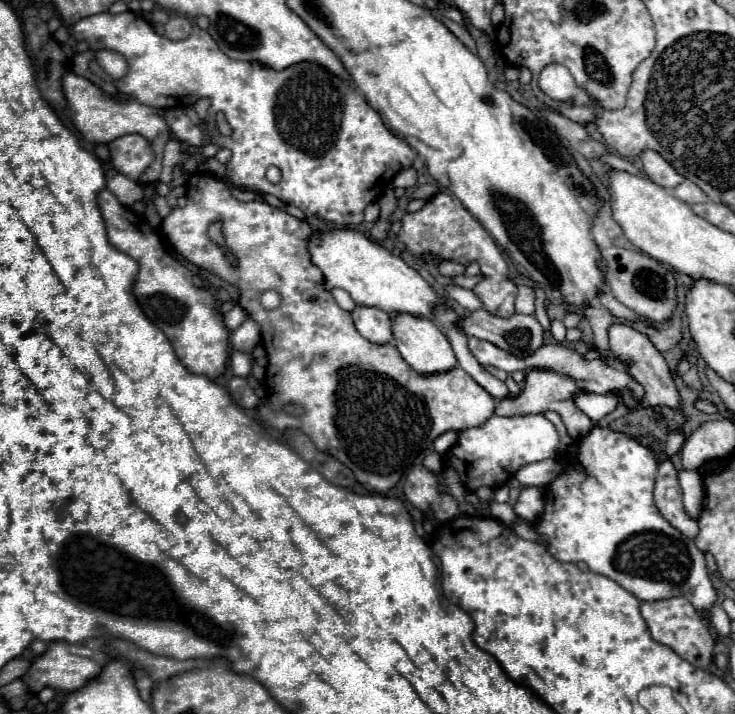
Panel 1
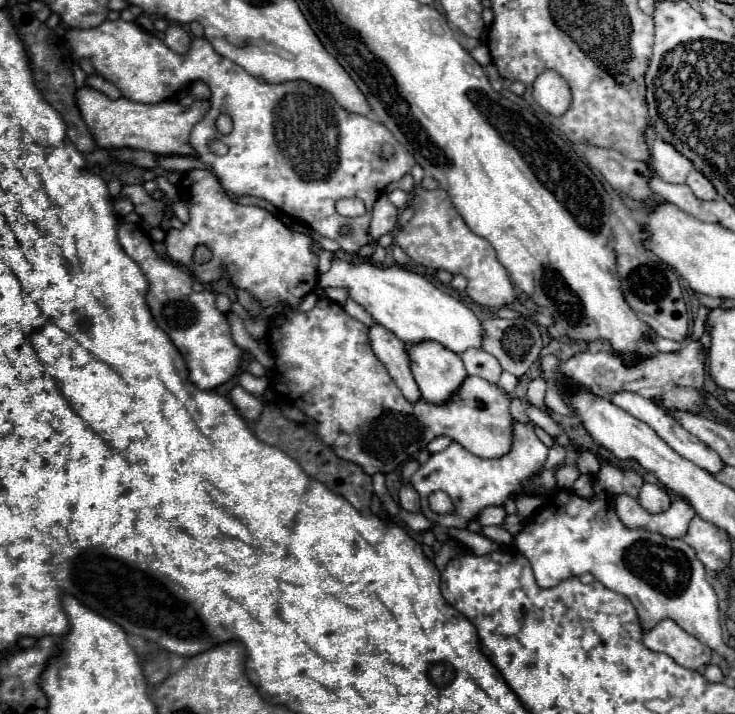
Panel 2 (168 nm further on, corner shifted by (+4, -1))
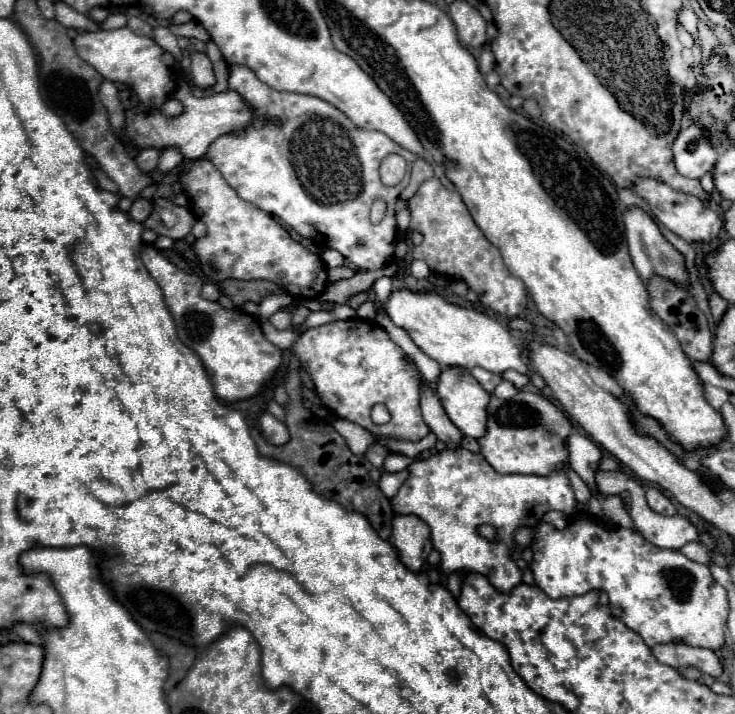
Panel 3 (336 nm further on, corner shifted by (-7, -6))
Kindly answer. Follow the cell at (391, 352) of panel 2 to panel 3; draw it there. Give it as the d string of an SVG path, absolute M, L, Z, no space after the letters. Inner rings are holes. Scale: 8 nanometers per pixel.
M419 377L419 381L421 381L421 413L423 413L425 423L437 435L439 441L443 441L449 449L457 449L463 437L461 431L451 423L451 419L447 417L443 405L439 403L429 383L423 377Z

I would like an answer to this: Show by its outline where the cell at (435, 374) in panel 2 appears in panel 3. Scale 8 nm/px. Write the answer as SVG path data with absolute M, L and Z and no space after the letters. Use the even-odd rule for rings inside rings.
M463 367L443 369L437 379L437 397L463 435L479 439L485 435L489 393L479 387L479 381Z

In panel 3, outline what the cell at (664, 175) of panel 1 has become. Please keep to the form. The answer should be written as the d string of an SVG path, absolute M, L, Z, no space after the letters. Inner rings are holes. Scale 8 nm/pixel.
M689 125L687 129L679 131L671 151L677 171L689 179L701 179L713 169L719 157L717 149L709 143L707 135L703 135L703 129L695 125Z

